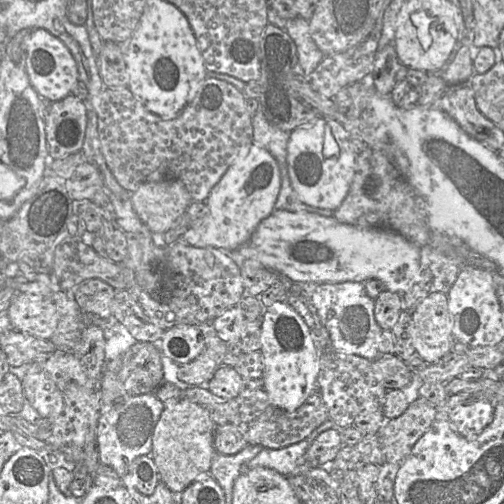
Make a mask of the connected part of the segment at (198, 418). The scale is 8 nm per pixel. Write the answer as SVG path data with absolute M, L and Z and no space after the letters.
M179 399L164 408L153 433L151 457L158 469L159 480L173 493L180 495L200 476L209 473L216 451L214 449L215 424L201 405Z

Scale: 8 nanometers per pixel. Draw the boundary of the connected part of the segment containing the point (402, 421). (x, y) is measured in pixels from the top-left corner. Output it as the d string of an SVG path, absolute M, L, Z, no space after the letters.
M418 397L397 418L386 420L378 438L386 463L400 465L415 443L437 419L438 409L428 400Z

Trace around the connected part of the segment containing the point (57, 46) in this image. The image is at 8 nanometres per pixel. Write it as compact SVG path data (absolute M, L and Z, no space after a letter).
M35 28L26 33L21 42L23 66L31 86L40 97L51 102L64 99L78 79L77 63L65 44L56 36L43 28Z

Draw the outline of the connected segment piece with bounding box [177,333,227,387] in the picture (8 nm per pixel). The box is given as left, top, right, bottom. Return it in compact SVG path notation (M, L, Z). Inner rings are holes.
M215 333L206 334L205 350L196 359L177 369L177 378L191 387L206 386L215 371L221 366L227 353L226 343Z

